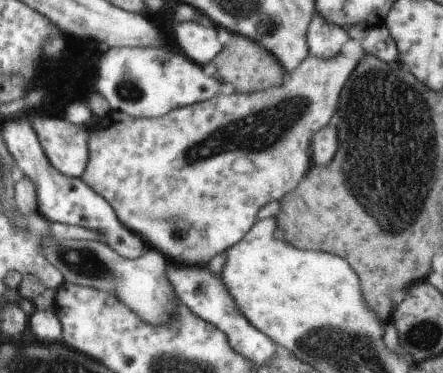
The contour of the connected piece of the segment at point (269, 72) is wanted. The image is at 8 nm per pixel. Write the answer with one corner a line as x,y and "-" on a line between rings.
234,35
232,47
224,47
222,53
216,57
218,73
226,83
234,83
240,93
252,93
252,91
262,91
282,84
284,79
284,69
280,60
270,51
266,51
262,45
246,39
244,35

